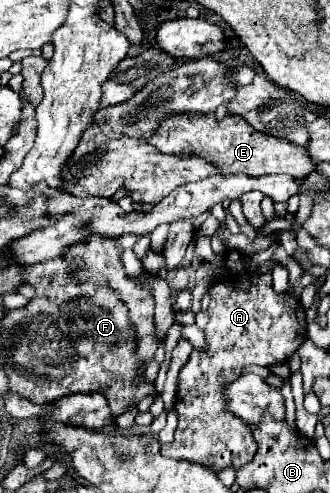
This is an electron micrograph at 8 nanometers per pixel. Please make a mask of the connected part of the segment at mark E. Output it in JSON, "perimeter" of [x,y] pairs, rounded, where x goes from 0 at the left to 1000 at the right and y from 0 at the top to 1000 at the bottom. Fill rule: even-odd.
{"perimeter":[[[655,229],[618,233],[503,233],[467,274],[448,282],[491,310],[515,314],[600,314],[630,323],[667,343],[673,355],[745,351],[758,359],[794,359],[812,351],[885,351],[915,355],[903,371],[927,371],[927,359],[952,347],[939,318],[921,298],[867,290],[861,282],[776,266],[727,233],[691,233],[673,245],[655,241]]]}

